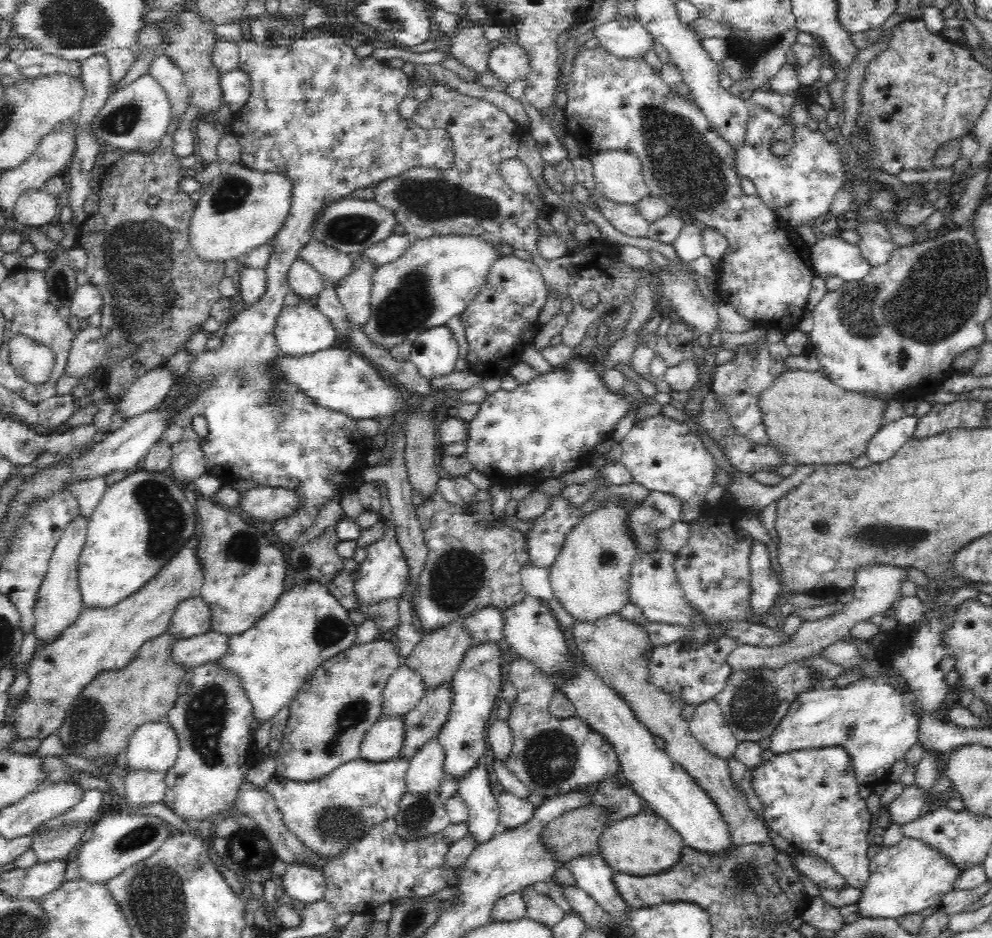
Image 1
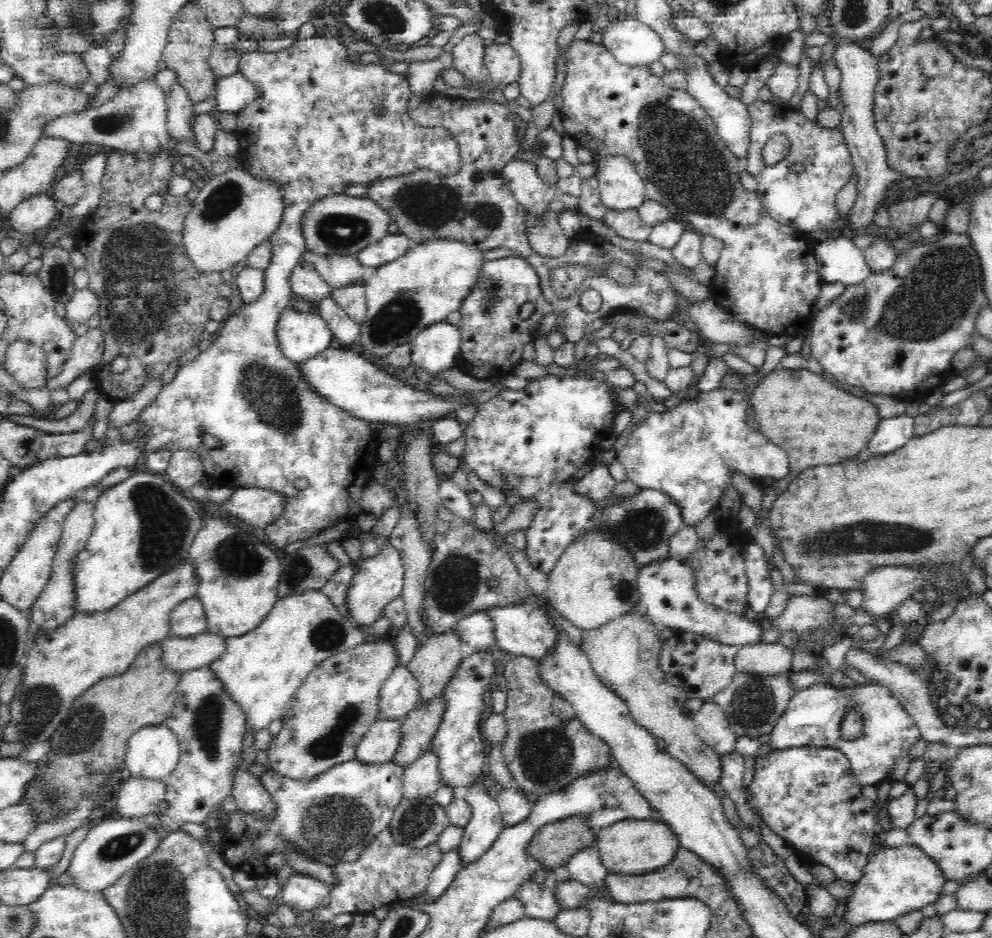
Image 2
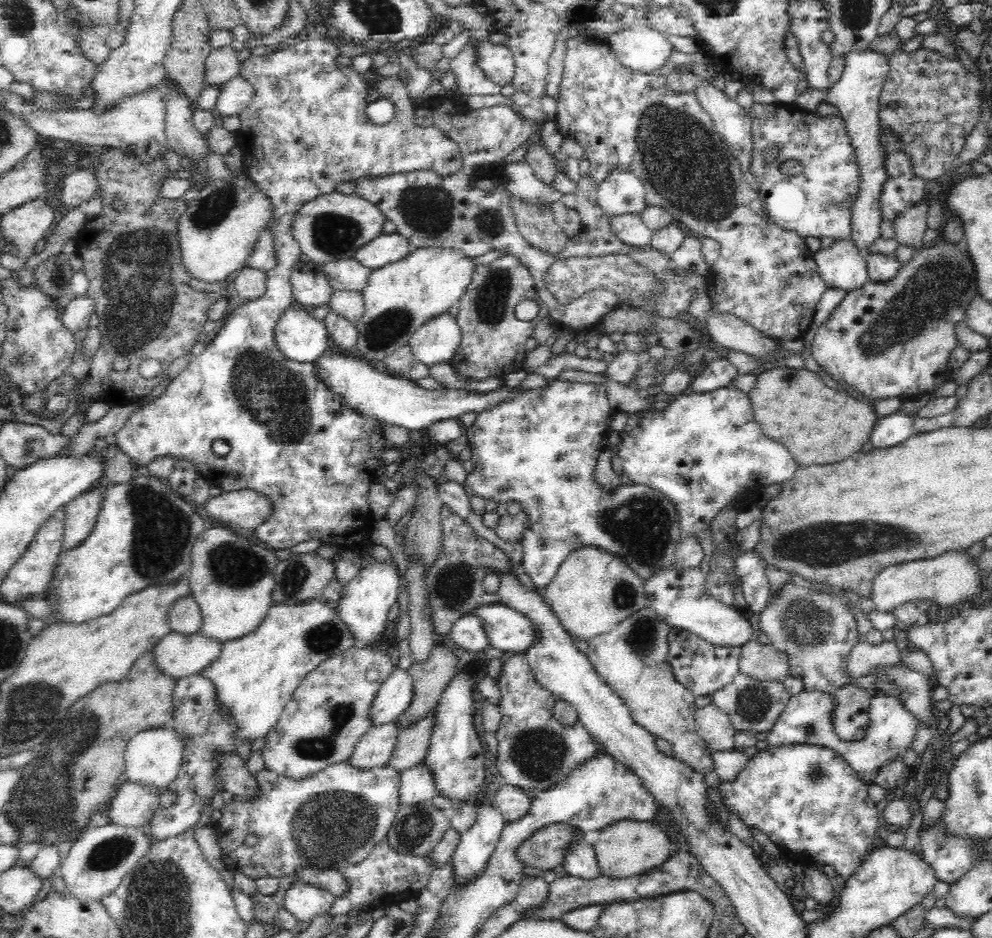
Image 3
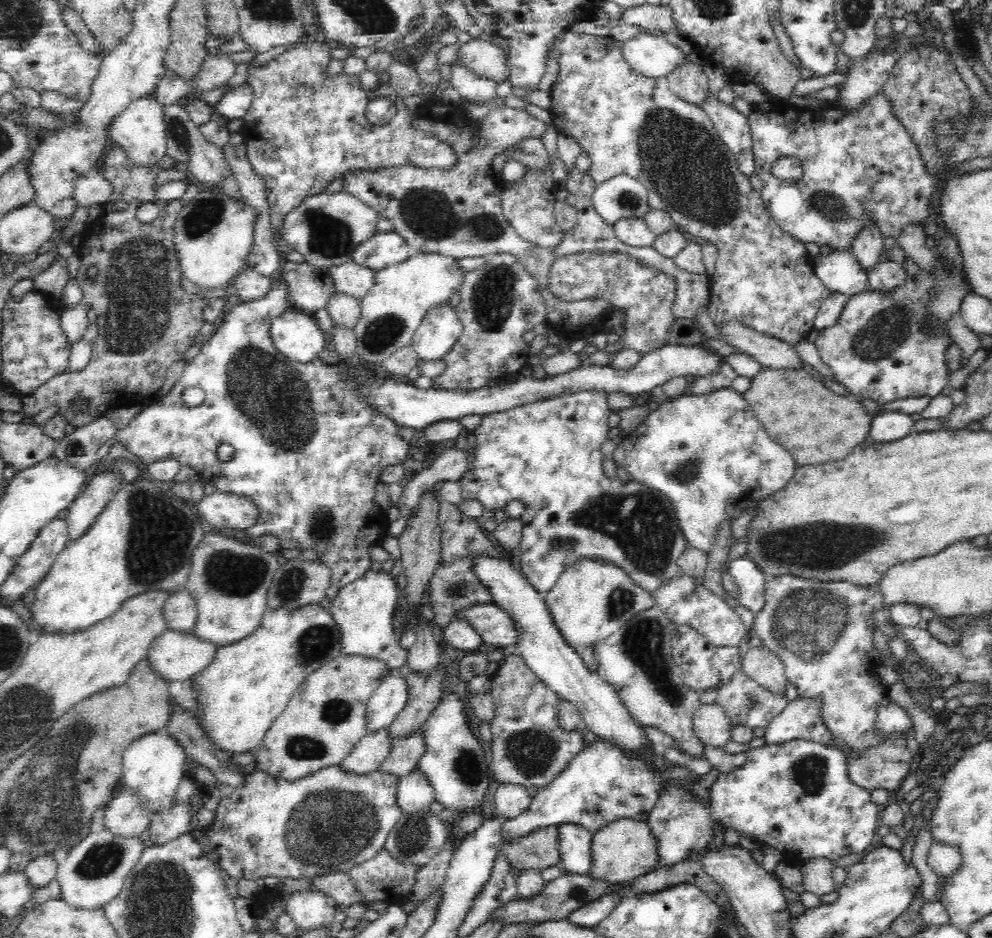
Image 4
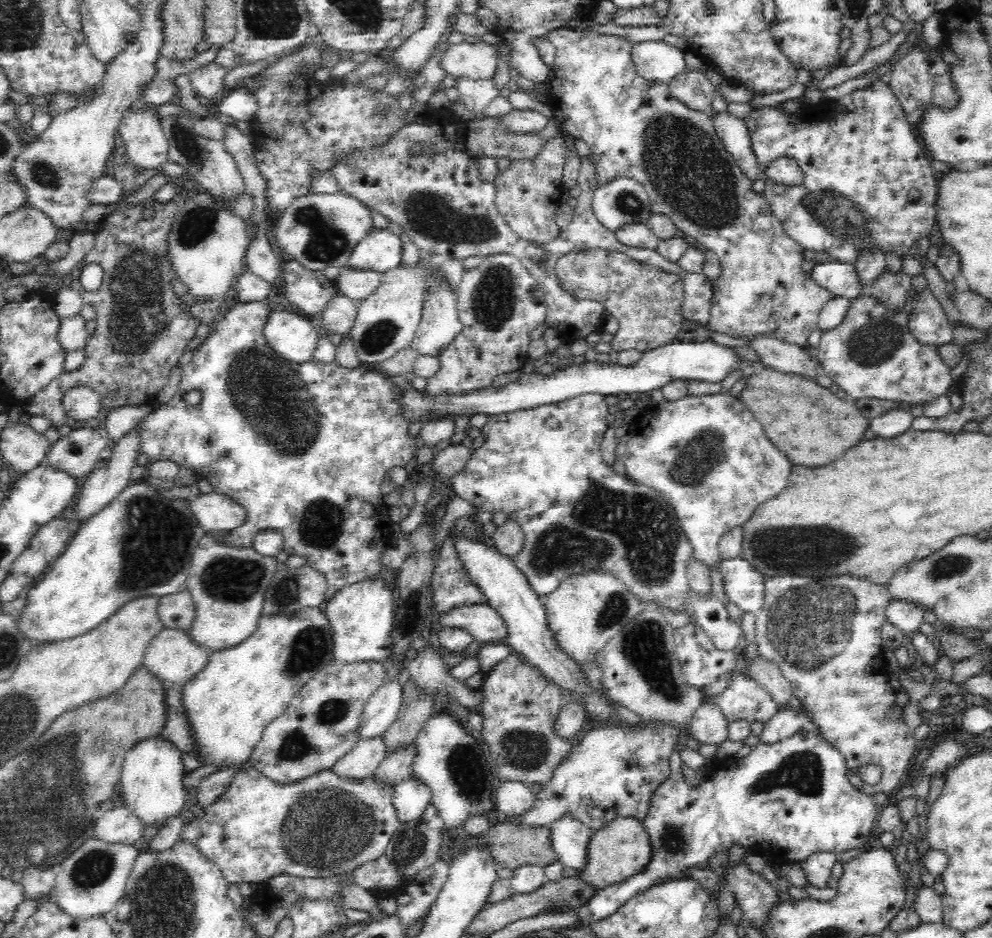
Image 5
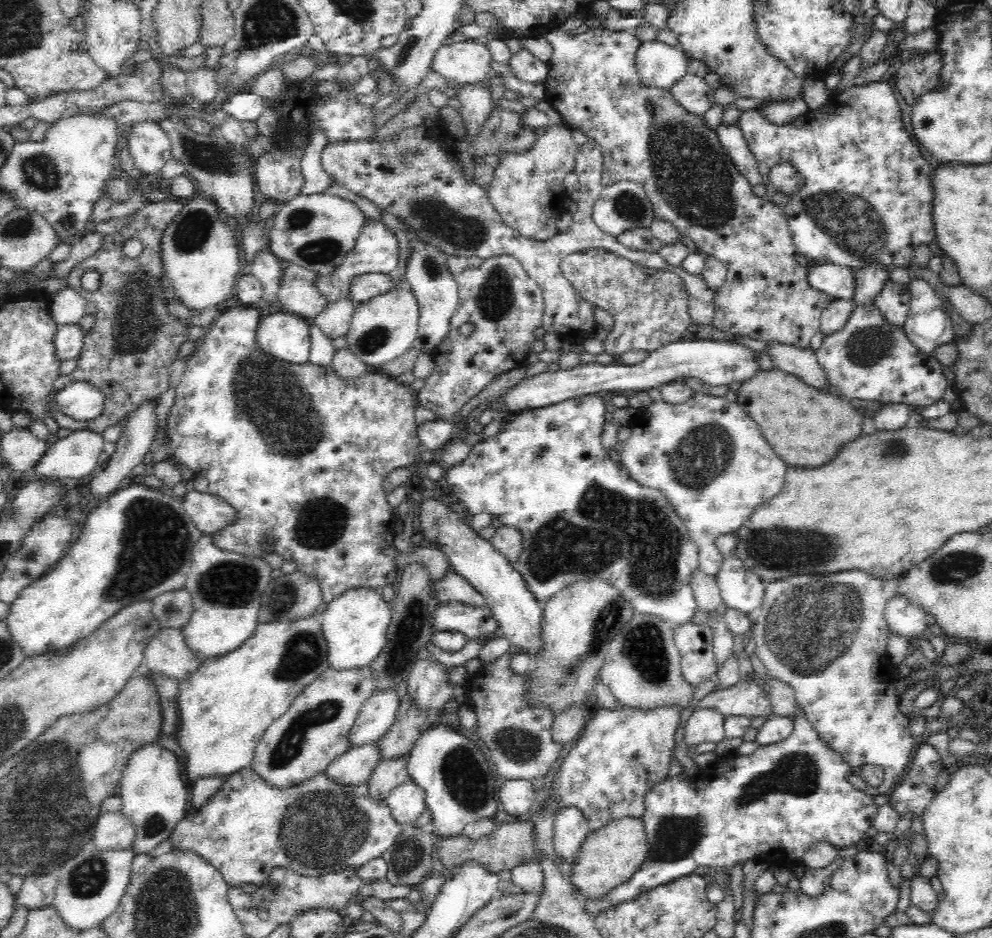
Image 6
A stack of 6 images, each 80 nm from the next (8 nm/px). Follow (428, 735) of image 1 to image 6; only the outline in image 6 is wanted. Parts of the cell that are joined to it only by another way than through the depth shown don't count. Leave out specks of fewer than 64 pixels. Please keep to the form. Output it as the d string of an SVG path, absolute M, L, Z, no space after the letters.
M409 754L391 759L382 758L377 764L372 776L369 778L368 787L374 799L386 799L393 788L402 784L409 778L407 764Z

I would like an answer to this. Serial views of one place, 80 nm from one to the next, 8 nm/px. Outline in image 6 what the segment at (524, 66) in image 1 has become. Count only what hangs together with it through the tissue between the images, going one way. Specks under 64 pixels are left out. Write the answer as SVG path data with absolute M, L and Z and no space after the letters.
M470 40L442 45L430 66L446 82L476 83L492 76L492 54L484 40Z

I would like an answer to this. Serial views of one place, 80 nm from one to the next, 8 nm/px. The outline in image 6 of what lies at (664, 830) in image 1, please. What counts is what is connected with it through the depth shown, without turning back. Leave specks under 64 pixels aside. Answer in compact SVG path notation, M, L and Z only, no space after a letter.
M624 817L592 831L585 839L578 863L572 865L571 884L581 890L588 900L598 900L618 884L630 879L646 860L649 860L649 844L642 820Z

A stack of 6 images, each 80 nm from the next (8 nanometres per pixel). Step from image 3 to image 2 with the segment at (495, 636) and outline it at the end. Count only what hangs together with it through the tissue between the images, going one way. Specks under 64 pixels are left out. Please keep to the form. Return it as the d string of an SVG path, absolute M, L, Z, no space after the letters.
M534 595L527 596L522 604L490 608L488 613L492 615L496 626L496 643L494 648L500 648L507 653L512 652L516 656L526 656L535 663L542 658L552 656L554 648L558 646L559 630L553 624L546 610L540 606L538 598Z

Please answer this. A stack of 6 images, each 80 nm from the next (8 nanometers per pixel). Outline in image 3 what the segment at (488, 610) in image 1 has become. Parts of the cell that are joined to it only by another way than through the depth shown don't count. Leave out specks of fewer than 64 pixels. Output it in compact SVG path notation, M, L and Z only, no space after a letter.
M476 613L458 618L449 634L465 656L480 655L490 645L483 621Z

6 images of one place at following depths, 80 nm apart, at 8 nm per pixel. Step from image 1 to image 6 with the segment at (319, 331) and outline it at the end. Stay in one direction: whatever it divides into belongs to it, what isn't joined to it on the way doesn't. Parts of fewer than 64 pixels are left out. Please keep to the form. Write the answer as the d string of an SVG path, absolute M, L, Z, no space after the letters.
M282 310L261 318L256 338L258 345L275 358L305 364L312 345L310 328L300 315Z

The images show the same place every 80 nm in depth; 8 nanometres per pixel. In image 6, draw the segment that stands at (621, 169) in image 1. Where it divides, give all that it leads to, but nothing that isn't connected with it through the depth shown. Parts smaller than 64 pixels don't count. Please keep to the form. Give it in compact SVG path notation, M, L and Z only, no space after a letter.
M631 180L603 186L593 204L594 222L612 236L618 236L626 229L649 228L654 217L653 204L644 187Z

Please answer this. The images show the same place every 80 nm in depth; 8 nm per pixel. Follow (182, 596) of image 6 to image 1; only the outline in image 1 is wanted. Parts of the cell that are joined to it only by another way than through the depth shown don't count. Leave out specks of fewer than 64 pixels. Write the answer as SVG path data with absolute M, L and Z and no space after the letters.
M198 595L183 600L172 617L170 633L176 638L185 639L211 631L213 609Z

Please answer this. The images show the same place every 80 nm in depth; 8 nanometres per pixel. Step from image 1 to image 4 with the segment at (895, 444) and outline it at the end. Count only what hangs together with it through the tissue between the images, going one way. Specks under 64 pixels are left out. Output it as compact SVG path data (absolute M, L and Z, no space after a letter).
M884 412L873 418L869 435L874 443L894 442L913 431L915 422L916 417L902 412Z

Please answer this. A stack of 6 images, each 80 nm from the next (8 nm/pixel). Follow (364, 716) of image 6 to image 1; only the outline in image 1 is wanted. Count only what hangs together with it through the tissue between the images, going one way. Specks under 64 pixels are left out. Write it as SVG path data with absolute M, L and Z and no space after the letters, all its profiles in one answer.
M401 664L388 679L382 698L384 715L405 715L425 695L426 683L420 673Z

